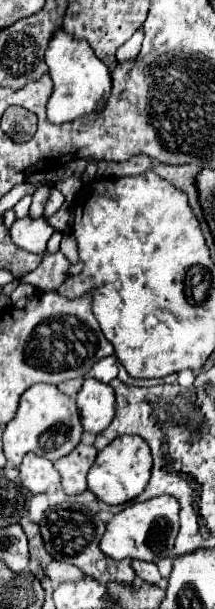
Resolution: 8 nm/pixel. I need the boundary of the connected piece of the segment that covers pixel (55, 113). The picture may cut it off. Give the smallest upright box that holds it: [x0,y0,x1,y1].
[45,31,111,123]

